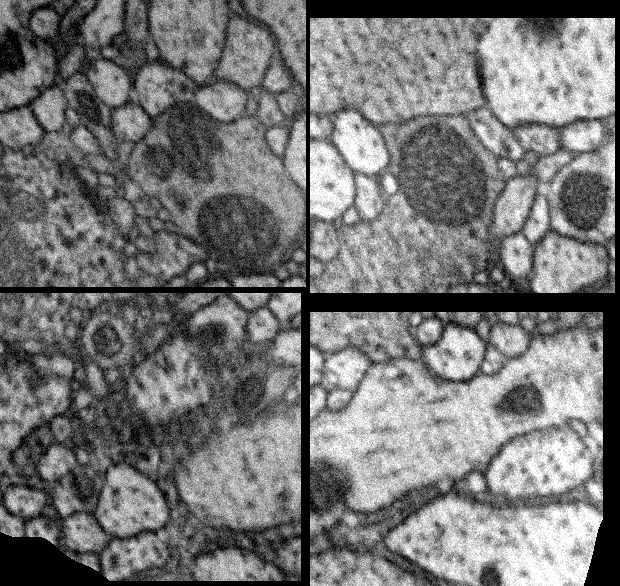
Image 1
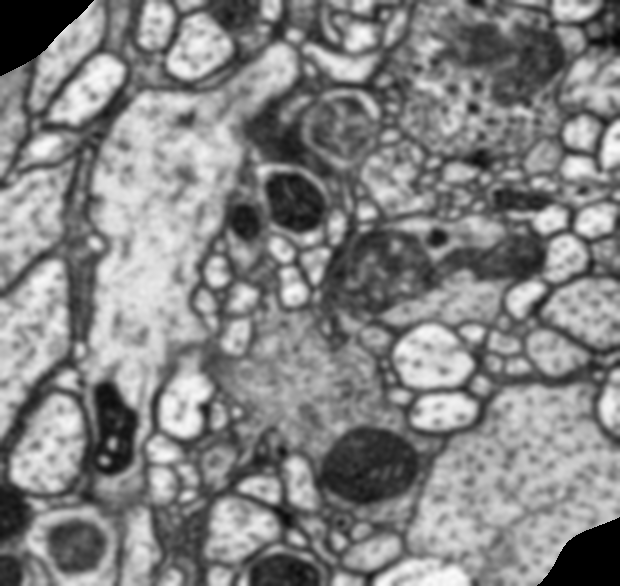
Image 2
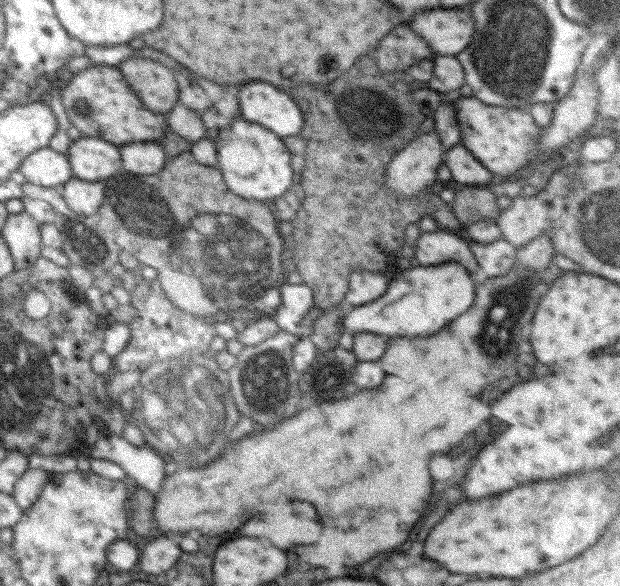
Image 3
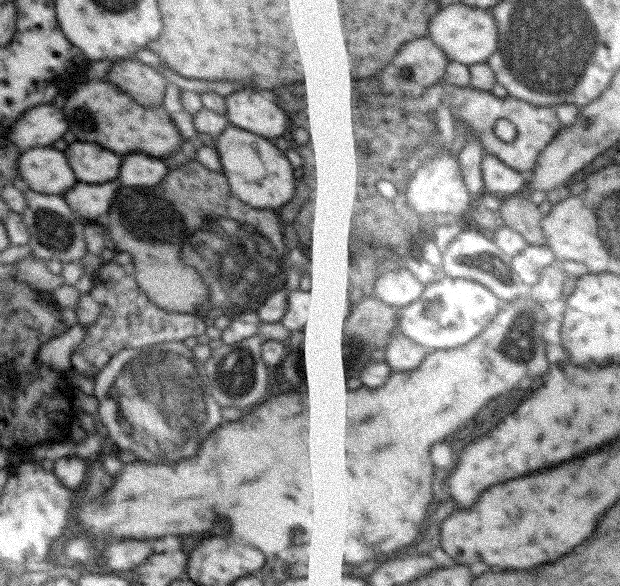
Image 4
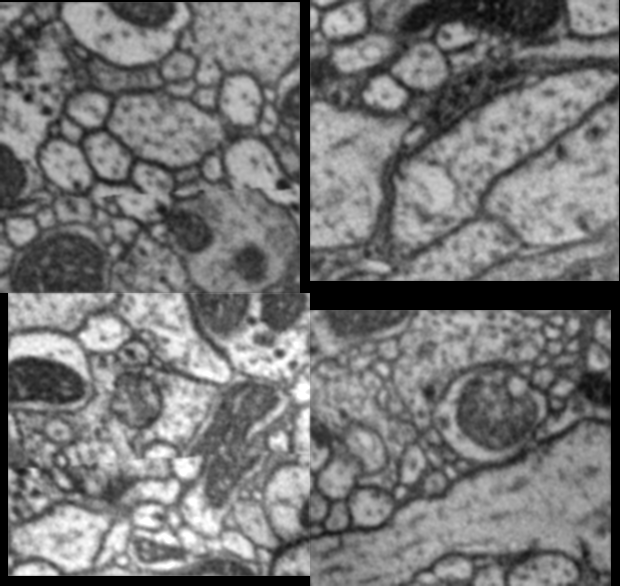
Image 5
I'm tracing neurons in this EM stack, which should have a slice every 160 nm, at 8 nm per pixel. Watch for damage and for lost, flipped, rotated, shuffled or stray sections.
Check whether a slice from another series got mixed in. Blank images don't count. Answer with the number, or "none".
none

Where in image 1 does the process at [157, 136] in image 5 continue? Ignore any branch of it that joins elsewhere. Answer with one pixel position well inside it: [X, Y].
[188, 16]

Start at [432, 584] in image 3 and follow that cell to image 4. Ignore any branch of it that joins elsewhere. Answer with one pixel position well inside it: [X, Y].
[405, 570]

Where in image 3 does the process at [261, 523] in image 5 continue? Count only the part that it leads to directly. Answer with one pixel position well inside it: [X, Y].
[474, 203]

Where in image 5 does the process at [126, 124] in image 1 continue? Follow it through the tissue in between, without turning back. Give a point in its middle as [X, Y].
[151, 204]

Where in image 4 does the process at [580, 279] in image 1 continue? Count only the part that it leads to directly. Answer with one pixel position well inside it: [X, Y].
[537, 125]

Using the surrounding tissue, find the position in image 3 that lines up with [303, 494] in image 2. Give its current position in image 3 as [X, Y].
[439, 131]

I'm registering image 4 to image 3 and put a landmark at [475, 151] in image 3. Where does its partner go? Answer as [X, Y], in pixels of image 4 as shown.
[508, 156]

